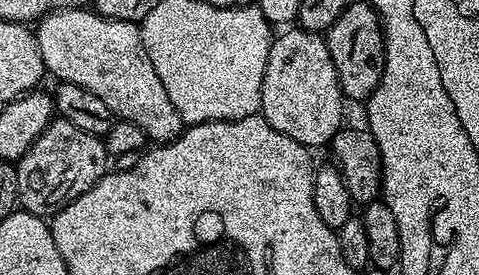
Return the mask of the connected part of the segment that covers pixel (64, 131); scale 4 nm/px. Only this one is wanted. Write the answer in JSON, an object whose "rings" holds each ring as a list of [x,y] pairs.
{"rings":[[[52,118],[37,141],[33,141],[30,149],[17,160],[18,206],[34,215],[54,216],[55,212],[81,197],[81,193],[93,189],[108,171],[107,144],[100,136],[85,133],[85,129],[77,129],[77,125],[69,125],[64,119]]]}

